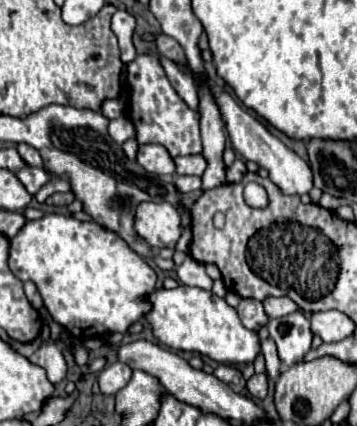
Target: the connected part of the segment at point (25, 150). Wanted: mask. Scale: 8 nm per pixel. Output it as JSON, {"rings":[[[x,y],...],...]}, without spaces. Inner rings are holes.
{"rings":[[[18,143],[18,153],[20,153],[20,157],[22,157],[28,165],[32,165],[32,167],[42,167],[42,157],[40,157],[38,149],[34,149],[32,145],[28,145],[28,143]]]}

